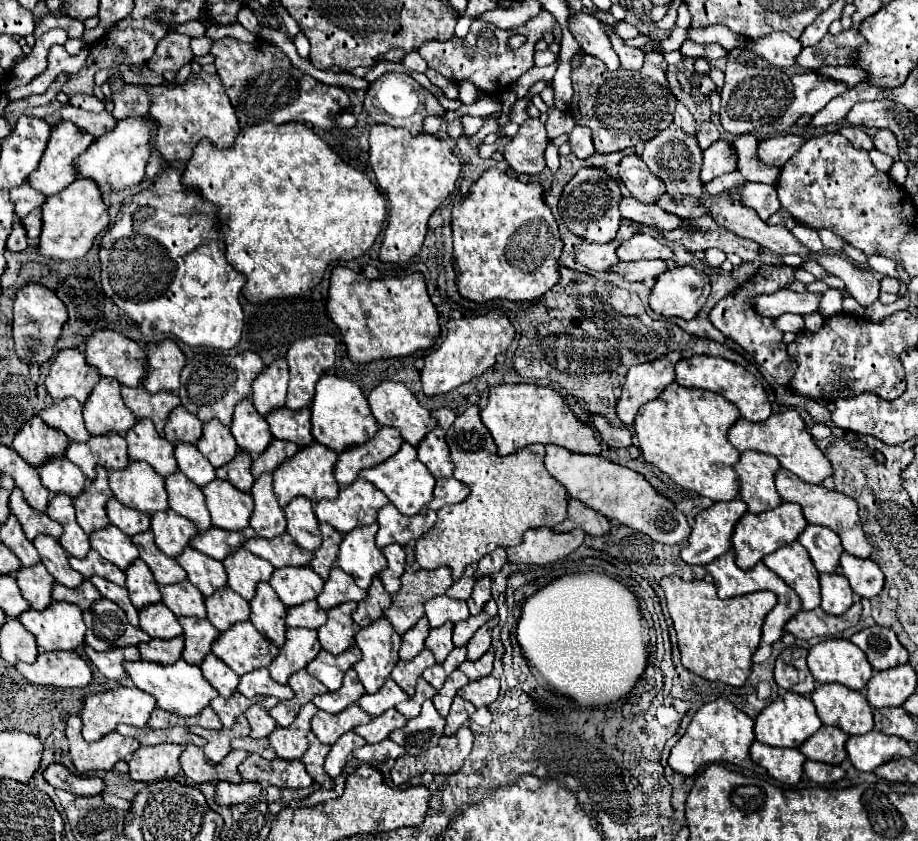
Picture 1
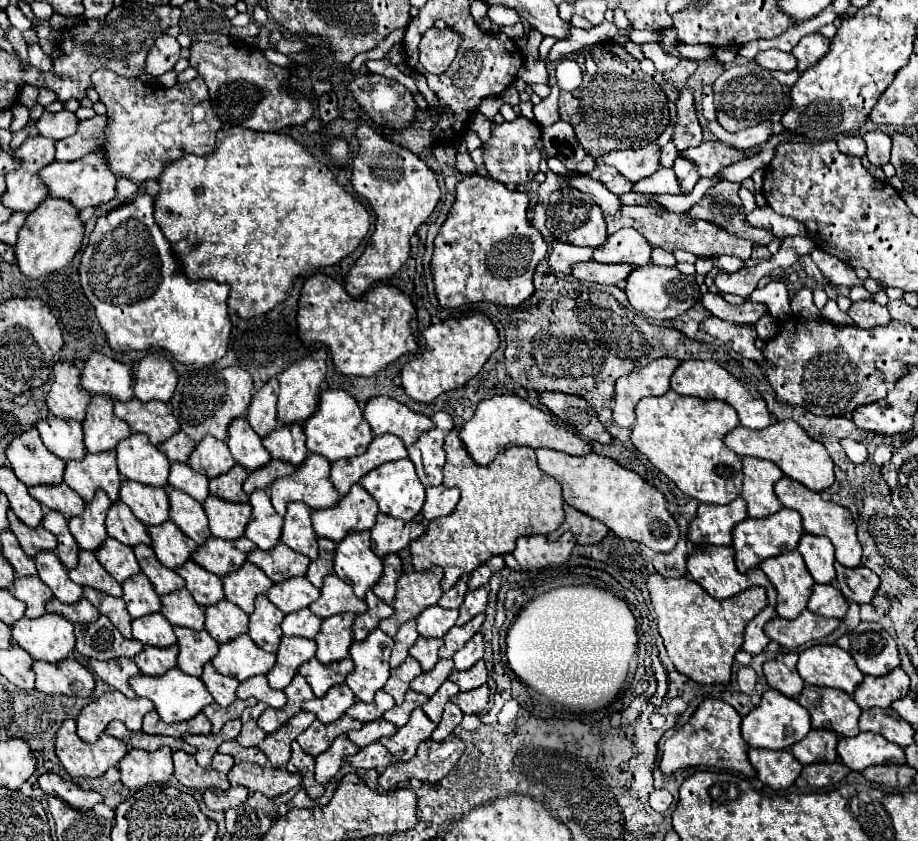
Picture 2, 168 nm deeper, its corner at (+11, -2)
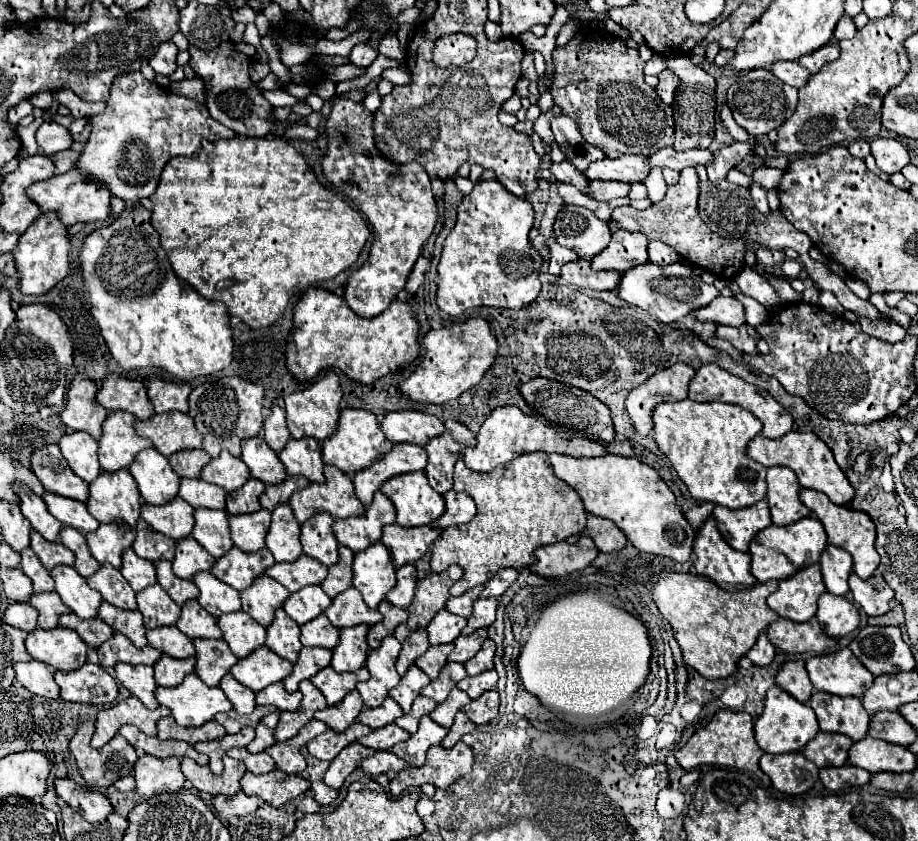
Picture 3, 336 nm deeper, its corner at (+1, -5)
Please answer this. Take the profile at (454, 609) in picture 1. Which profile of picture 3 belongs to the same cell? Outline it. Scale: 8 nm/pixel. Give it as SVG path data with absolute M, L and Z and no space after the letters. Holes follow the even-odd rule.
M439 610L435 618L429 622L427 632L429 632L429 644L449 644L453 642L461 630L465 628L465 618L451 614L449 610Z

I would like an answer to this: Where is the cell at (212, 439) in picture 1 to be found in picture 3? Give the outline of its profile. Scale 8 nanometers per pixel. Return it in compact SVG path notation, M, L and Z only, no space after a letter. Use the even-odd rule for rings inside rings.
M223 450L203 468L201 478L225 488L227 492L233 492L249 480L249 470L241 458L235 458L233 454L227 454L227 450Z

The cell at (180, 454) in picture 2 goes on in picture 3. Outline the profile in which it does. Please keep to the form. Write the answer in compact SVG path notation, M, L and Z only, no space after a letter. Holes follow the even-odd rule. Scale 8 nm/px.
M179 450L179 454L169 456L171 468L181 476L181 478L199 478L201 468L209 462L209 454L205 450Z

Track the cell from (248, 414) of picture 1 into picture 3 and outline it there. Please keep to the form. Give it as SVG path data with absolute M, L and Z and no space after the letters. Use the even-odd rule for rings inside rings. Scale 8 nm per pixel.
M261 436L247 438L247 442L243 442L241 460L249 466L251 476L263 484L279 484L287 476L283 462Z

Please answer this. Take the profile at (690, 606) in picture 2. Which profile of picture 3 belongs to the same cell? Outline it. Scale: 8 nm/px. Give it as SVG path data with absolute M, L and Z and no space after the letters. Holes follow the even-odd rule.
M663 572L653 586L653 600L673 628L673 636L683 650L683 662L703 678L719 680L737 674L739 658L745 656L757 636L779 618L767 606L767 596L775 590L777 582L771 580L741 592L725 592L699 574Z

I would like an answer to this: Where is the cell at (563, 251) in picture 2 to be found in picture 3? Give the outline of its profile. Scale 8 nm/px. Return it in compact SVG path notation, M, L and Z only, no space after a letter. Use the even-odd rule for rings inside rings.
M549 238L549 240L547 240L547 246L549 246L549 250L551 250L549 272L551 272L551 274L555 274L555 276L559 276L559 270L561 270L561 266L563 266L563 264L579 260L579 256L577 256L573 250L567 250L565 246L559 246L559 244L555 242L555 238Z

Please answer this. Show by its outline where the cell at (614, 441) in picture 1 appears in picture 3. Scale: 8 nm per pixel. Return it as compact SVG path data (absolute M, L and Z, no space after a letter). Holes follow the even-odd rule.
M549 378L527 380L527 382L519 384L519 390L521 390L521 396L527 400L527 404L531 408L535 408L539 414L543 414L547 420L567 426L575 432L583 432L587 436L593 436L595 440L601 440L601 442L615 440L615 430L613 430L613 420L609 416L609 408L603 402L595 400L589 392L567 386L557 380L549 380Z

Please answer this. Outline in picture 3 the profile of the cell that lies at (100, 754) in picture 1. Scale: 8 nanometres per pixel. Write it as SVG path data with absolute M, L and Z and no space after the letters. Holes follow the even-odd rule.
M83 722L75 736L71 738L69 742L69 750L71 754L75 756L77 760L77 768L81 770L81 776L85 778L85 782L89 786L97 786L97 788L105 788L105 786L111 786L115 780L123 778L123 776L131 776L133 774L133 764L137 760L137 754L135 754L135 748L123 738L123 736L115 736L111 738L103 748L95 750L91 748L91 736L93 736L93 724L91 722Z

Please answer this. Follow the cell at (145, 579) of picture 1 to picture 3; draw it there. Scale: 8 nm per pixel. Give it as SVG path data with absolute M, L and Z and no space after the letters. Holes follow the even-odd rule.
M151 584L137 594L137 608L143 614L145 628L175 624L181 614L181 606L177 606L159 584Z

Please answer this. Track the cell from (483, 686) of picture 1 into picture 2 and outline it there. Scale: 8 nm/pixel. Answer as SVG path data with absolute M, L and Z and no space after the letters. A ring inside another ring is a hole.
M481 685L479 689L473 691L465 691L465 693L457 693L451 699L465 715L479 715L487 703L489 703L489 687Z

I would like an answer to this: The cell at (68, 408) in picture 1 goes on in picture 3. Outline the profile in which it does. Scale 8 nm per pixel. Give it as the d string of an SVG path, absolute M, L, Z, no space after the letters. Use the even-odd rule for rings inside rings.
M67 432L59 440L59 448L71 470L87 484L99 476L101 466L97 460L97 442L87 432Z

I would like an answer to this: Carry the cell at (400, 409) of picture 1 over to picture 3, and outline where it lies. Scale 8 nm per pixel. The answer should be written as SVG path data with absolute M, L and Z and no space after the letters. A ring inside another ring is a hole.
M403 410L385 414L381 430L391 442L411 442L417 446L425 446L431 438L443 434L445 426L437 416L429 416L415 410Z

